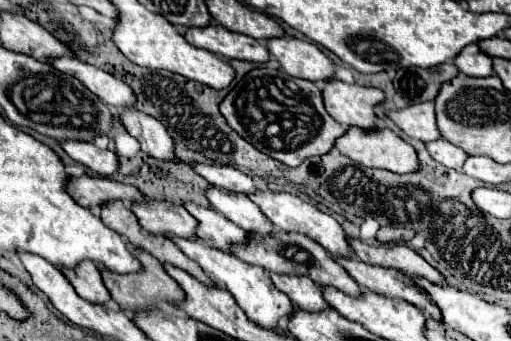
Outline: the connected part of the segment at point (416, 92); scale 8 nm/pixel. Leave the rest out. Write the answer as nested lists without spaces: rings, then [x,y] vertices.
[[[447,61],[433,69],[421,69],[421,67],[409,67],[399,69],[395,75],[395,89],[397,93],[411,105],[433,101],[437,97],[437,91],[441,89],[441,83],[453,79],[459,73],[459,69]]]

